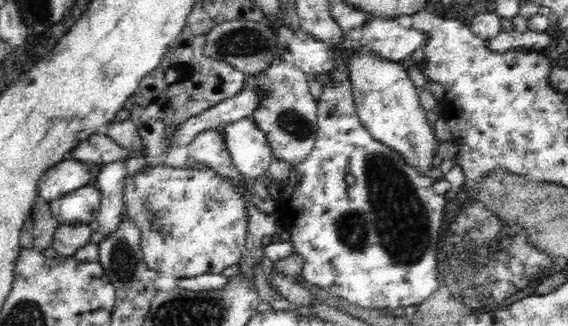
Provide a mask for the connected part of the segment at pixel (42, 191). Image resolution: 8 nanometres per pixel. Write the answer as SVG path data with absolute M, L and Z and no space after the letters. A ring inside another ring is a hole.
M64 159L40 177L37 197L48 202L78 190L90 182L90 169L82 161Z

